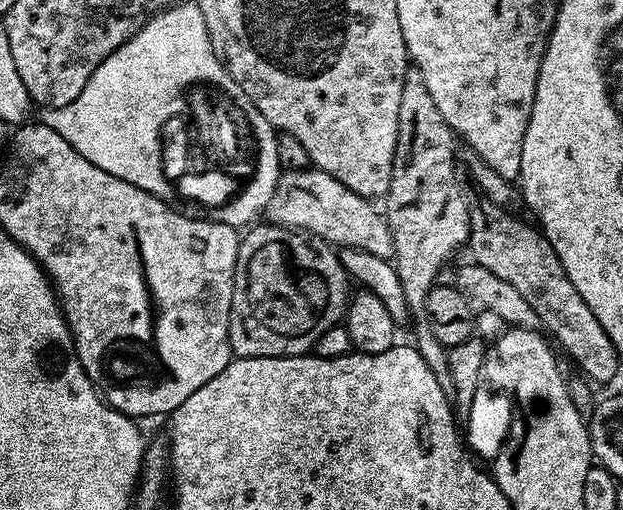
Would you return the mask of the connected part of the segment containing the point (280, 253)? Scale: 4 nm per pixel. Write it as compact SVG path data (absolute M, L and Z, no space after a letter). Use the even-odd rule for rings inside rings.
M261 225L246 229L237 243L229 348L238 358L299 358L312 351L315 340L319 340L327 328L344 319L351 301L351 279L339 261L338 251L322 238L287 226Z

